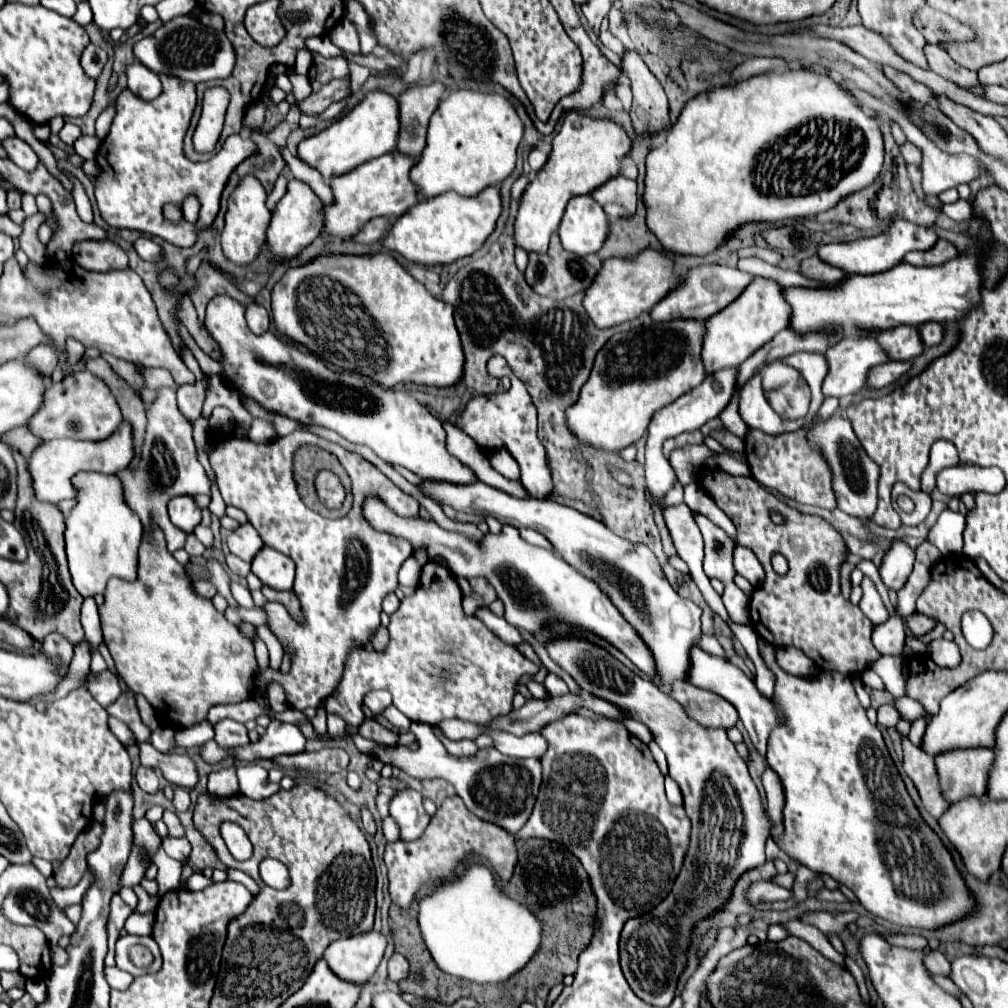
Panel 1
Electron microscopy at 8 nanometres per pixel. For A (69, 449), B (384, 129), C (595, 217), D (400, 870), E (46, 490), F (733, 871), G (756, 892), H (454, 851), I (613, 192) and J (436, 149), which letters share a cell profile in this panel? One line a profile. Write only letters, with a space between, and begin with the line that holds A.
A E
B
C
D H
F
G
I
J

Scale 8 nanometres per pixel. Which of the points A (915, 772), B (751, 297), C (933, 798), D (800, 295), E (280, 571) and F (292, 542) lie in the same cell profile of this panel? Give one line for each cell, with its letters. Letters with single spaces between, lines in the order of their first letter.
A C
B
D
E
F

